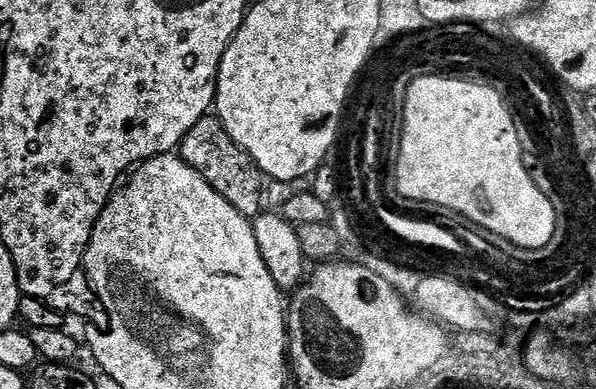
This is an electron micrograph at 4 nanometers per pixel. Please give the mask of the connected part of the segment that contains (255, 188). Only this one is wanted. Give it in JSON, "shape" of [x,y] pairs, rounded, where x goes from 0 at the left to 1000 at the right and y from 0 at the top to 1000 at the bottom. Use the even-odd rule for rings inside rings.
{"shape":[[[344,296],[320,329],[302,370],[300,396],[409,560],[423,566],[440,548],[445,519],[443,447],[421,411],[419,396],[388,360],[386,344],[362,296]]]}

